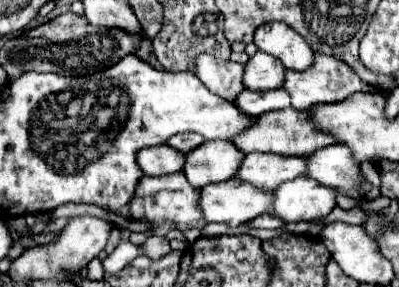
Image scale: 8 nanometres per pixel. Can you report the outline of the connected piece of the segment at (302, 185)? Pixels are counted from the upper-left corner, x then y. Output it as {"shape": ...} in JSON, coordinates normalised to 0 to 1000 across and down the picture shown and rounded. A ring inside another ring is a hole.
{"shape":[[[779,620],[709,634],[709,648],[694,648],[679,676],[684,697],[669,746],[714,780],[820,753],[840,718],[840,662],[805,648]]]}

